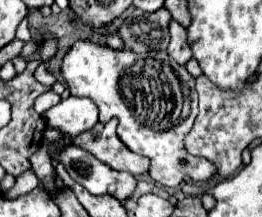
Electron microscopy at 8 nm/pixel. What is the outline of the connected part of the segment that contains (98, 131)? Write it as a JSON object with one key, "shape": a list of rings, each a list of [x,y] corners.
{"shape":[[[111,118],[109,122],[97,122],[91,130],[79,134],[79,138],[73,140],[73,144],[85,148],[93,156],[97,156],[101,162],[109,164],[115,170],[131,172],[133,176],[145,174],[149,168],[149,160],[131,152],[117,136],[115,132],[117,120]]]}

